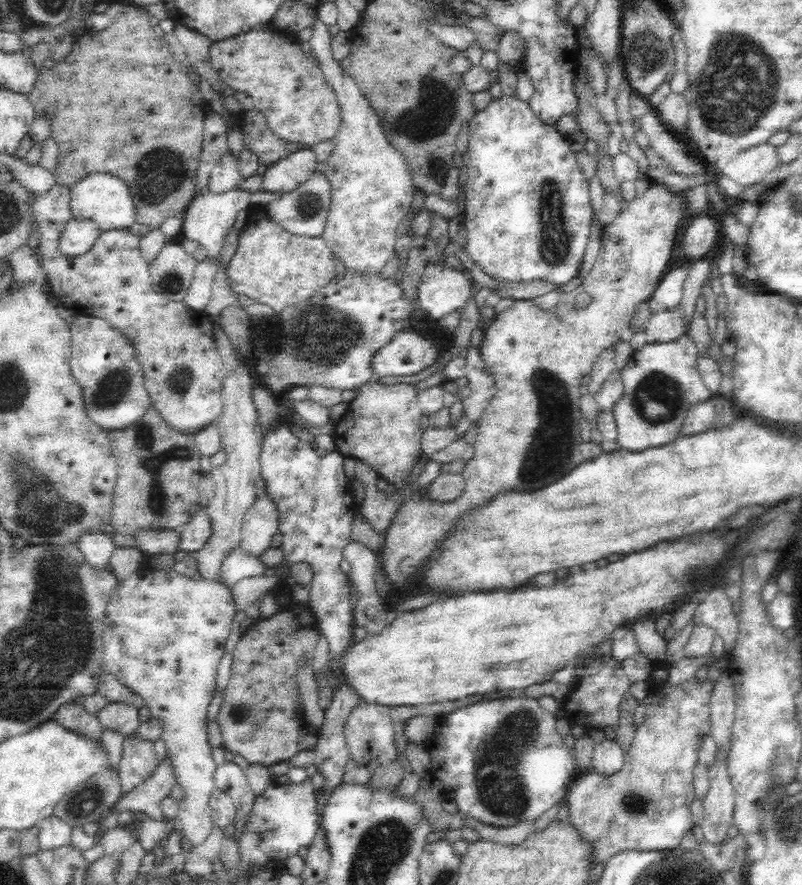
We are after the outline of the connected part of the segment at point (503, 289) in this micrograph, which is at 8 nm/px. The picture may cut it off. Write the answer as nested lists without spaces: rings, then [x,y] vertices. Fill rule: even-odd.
[[[491,276],[494,282],[494,288],[488,289],[488,292],[496,293],[500,298],[536,298],[546,294],[548,290],[554,290],[558,286],[548,280],[532,278],[532,280],[508,280],[507,278],[496,278]]]

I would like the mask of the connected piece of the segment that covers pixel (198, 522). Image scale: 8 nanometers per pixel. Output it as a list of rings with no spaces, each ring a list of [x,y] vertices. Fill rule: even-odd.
[[[202,507],[178,530],[177,551],[195,553],[206,545],[210,536],[210,521]]]

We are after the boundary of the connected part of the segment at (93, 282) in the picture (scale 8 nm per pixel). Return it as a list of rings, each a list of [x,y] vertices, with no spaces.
[[[56,183],[48,192],[35,196],[32,215],[38,226],[40,244],[33,253],[38,257],[51,285],[51,294],[64,307],[82,315],[99,316],[106,319],[128,339],[134,352],[136,364],[142,371],[142,384],[150,404],[160,416],[178,432],[195,433],[204,424],[215,420],[222,410],[220,382],[227,367],[216,351],[212,338],[210,315],[204,311],[189,309],[183,301],[171,301],[154,292],[150,286],[147,264],[140,254],[140,237],[127,228],[102,230],[88,252],[68,256],[59,249],[59,238],[64,227],[71,221],[68,186]]]

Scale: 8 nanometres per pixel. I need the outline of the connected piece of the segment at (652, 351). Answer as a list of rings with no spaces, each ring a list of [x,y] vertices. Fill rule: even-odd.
[[[688,335],[664,344],[646,343],[638,351],[633,352],[626,365],[619,370],[622,377],[622,396],[613,406],[613,417],[616,423],[616,442],[619,449],[633,452],[644,452],[646,448],[668,444],[670,440],[680,436],[680,426],[686,418],[688,409],[696,403],[710,399],[711,392],[704,387],[696,374],[694,361],[699,354],[697,346]]]

